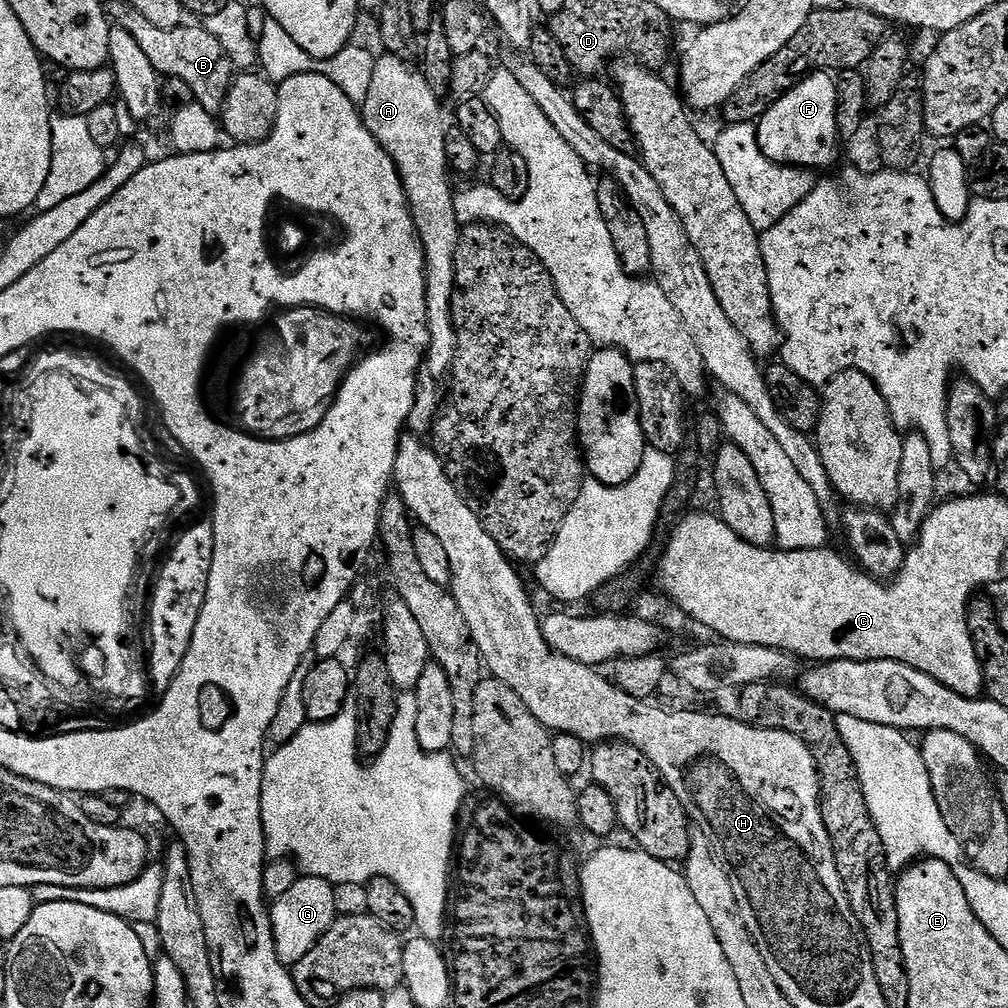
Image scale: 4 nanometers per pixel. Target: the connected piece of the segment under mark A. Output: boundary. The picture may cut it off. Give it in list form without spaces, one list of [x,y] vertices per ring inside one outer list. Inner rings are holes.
[[[384,54],[376,61],[374,82],[370,82],[370,94],[366,94],[366,102],[362,106],[366,130],[370,130],[386,154],[390,154],[402,178],[416,232],[420,235],[420,245],[424,247],[426,320],[430,342],[423,367],[437,378],[447,377],[451,373],[458,346],[458,334],[452,317],[452,299],[456,293],[454,258],[458,254],[462,231],[458,214],[454,214],[454,202],[458,196],[452,193],[453,177],[446,158],[449,125],[444,124],[440,100],[438,93],[430,90],[419,67],[397,56]]]

